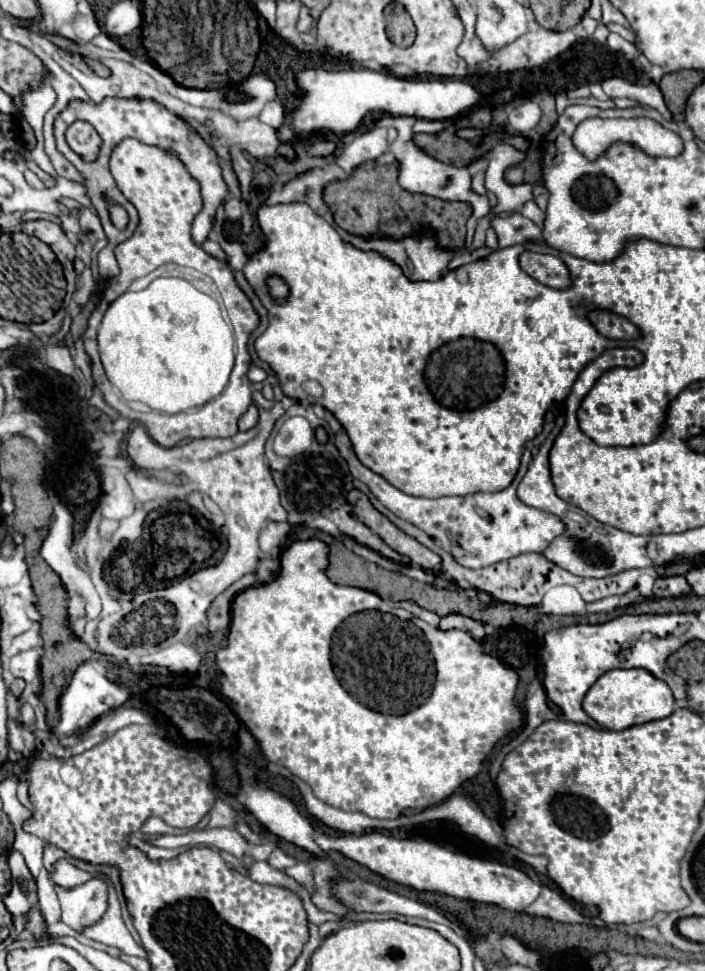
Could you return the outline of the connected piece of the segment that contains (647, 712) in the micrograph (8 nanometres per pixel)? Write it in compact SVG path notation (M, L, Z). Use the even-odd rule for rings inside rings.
M643 668L609 670L585 694L583 710L603 728L625 730L637 724L647 724L653 720L667 718L675 710L675 698L667 682L655 678L649 670Z

